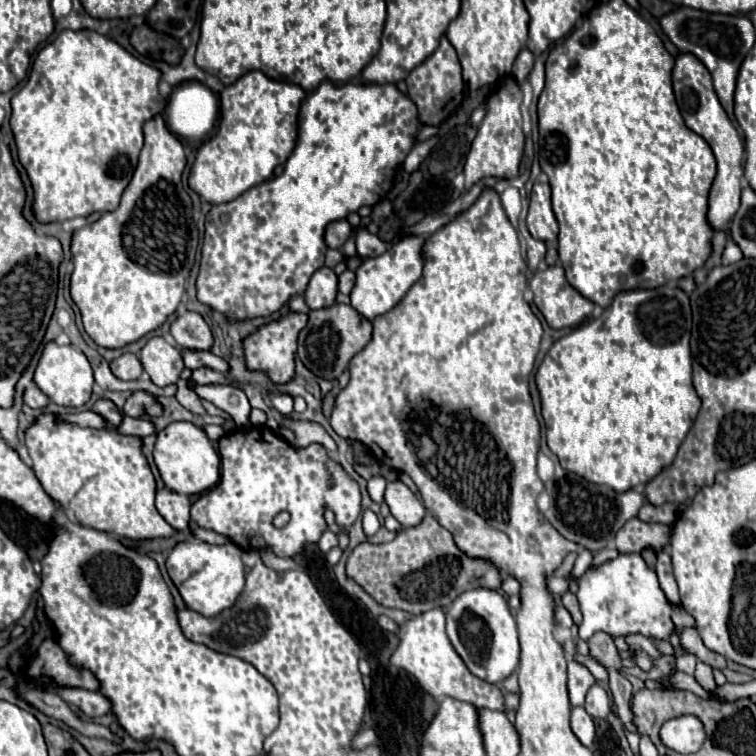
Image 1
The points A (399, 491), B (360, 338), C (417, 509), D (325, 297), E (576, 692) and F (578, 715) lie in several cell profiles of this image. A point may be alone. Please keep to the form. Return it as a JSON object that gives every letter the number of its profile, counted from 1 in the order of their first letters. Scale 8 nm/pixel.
{"A":1,"B":2,"C":1,"D":3,"E":4,"F":5}

